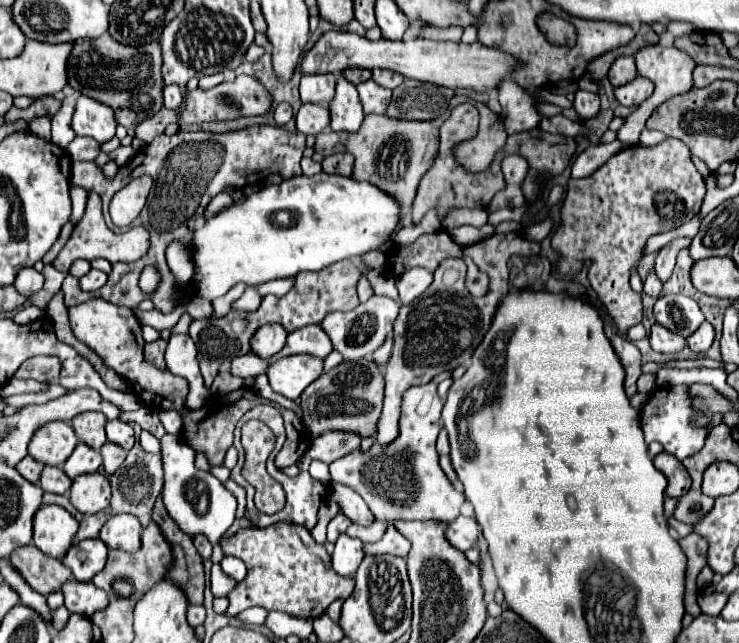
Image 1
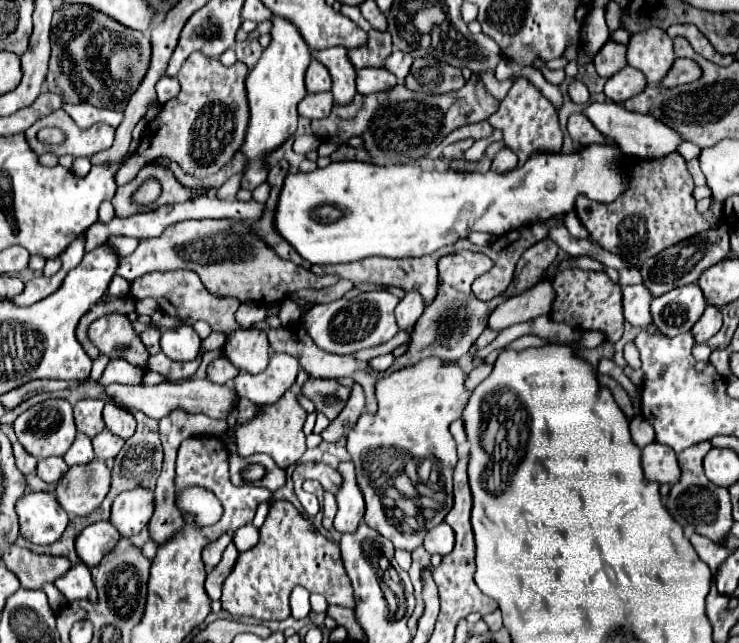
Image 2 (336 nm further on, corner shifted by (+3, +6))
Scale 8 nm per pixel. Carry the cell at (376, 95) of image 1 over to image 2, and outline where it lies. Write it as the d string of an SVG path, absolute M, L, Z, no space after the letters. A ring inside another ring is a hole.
M368 67L356 73L356 87L358 87L358 93L362 95L392 89L396 83L398 79L392 73L388 73L386 67Z

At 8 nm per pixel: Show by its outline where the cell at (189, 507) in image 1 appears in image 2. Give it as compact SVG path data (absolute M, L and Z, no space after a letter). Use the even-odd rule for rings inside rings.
M202 487L184 489L178 495L176 505L182 513L192 513L198 525L214 525L222 517L220 501Z

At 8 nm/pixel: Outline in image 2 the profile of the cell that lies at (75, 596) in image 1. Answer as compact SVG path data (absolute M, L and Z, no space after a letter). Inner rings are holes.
M84 563L74 565L68 573L64 573L64 577L60 577L54 583L60 593L68 599L68 601L76 601L76 599L88 599L88 601L96 601L96 587L94 581L90 577L90 569Z

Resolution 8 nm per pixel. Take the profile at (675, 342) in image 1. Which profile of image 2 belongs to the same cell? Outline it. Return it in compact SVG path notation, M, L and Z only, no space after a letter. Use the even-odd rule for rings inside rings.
M644 285L622 287L624 319L634 327L650 325L652 323L652 319L650 319L650 301L652 301L652 295Z

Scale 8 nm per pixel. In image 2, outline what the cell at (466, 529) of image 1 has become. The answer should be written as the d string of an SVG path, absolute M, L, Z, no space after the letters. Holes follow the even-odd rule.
M440 523L440 525L432 527L432 529L426 533L424 549L426 549L430 555L438 553L438 555L444 557L444 555L448 555L448 553L452 551L452 547L454 547L454 531L452 531L450 525Z

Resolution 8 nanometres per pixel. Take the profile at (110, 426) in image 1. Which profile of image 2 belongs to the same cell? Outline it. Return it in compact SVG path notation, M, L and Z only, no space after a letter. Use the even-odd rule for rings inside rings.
M108 401L106 407L104 407L104 423L106 423L106 427L114 435L118 435L122 439L130 439L134 435L134 431L136 431L136 419L134 419L134 415L128 409L118 407L112 401Z

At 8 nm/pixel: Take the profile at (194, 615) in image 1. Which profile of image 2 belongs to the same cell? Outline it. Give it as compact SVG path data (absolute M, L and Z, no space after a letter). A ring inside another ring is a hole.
M230 543L224 551L224 557L222 561L208 573L206 577L206 593L210 599L220 599L222 595L222 583L224 579L228 577L228 573L234 569L234 563L236 563L236 557L238 557L238 549L234 543Z

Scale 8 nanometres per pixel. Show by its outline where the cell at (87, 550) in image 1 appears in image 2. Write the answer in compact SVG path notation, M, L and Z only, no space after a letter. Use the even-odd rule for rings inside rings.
M98 521L88 525L78 537L76 537L76 553L82 563L88 567L96 567L104 555L108 555L116 543L120 541L120 533L116 527L112 527L110 521Z

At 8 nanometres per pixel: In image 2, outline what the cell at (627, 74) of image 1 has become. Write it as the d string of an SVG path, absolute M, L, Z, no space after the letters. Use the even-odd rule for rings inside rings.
M608 41L594 57L594 65L596 65L596 71L600 77L604 77L604 79L612 77L614 73L618 73L620 69L624 69L628 65L626 63L626 45Z

